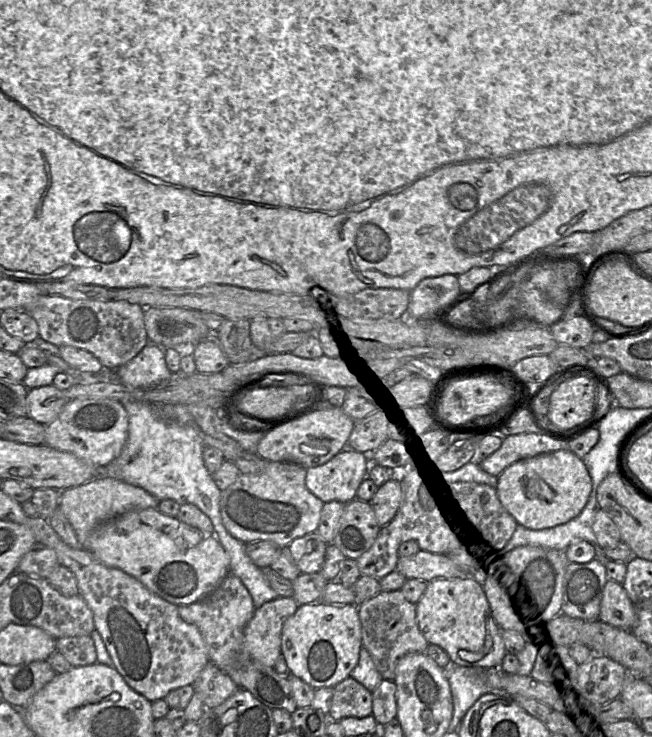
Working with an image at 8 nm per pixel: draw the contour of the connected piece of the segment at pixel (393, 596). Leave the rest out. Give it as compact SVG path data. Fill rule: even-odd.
M400 590L381 591L358 605L358 614L361 622L362 646L385 680L394 681L396 663L402 656L412 652L423 653L429 645L417 625L416 604L409 602Z

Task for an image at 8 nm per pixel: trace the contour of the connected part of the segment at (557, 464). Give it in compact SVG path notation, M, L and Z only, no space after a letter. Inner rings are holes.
M559 450L513 463L499 475L496 490L518 525L542 530L565 524L582 512L592 491L592 479L582 458L570 450Z

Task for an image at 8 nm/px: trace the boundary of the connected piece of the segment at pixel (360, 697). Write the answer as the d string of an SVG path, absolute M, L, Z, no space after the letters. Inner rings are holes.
M351 677L333 687L328 715L339 721L346 717L363 718L372 715L372 692Z

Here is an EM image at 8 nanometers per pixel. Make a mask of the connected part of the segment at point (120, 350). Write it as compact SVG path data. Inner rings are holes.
M41 294L29 303L28 311L36 321L39 338L57 347L72 346L92 353L105 370L115 370L132 360L149 343L144 323L144 308L123 300L72 300Z

